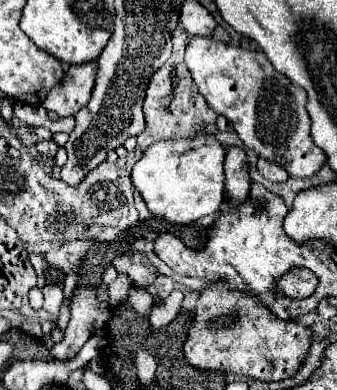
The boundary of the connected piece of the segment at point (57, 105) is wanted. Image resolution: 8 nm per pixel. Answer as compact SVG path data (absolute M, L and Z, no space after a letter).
M84 63L76 67L70 65L62 81L46 95L42 105L48 111L56 111L60 117L76 115L90 101L96 69L96 63Z

